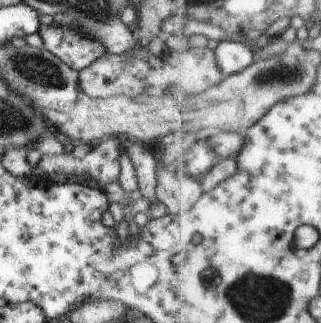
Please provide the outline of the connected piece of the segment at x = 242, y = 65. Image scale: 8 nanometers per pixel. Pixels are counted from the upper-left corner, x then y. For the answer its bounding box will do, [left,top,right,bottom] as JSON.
[214,41,254,76]

